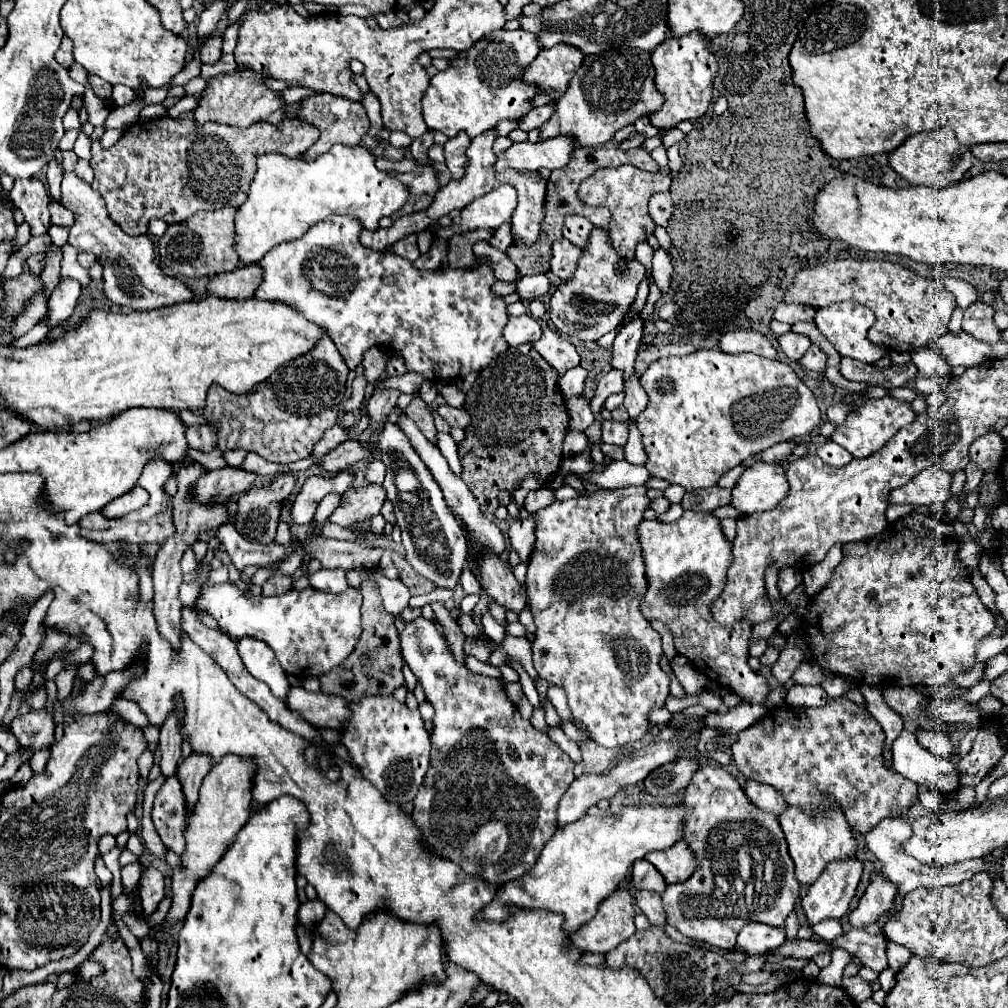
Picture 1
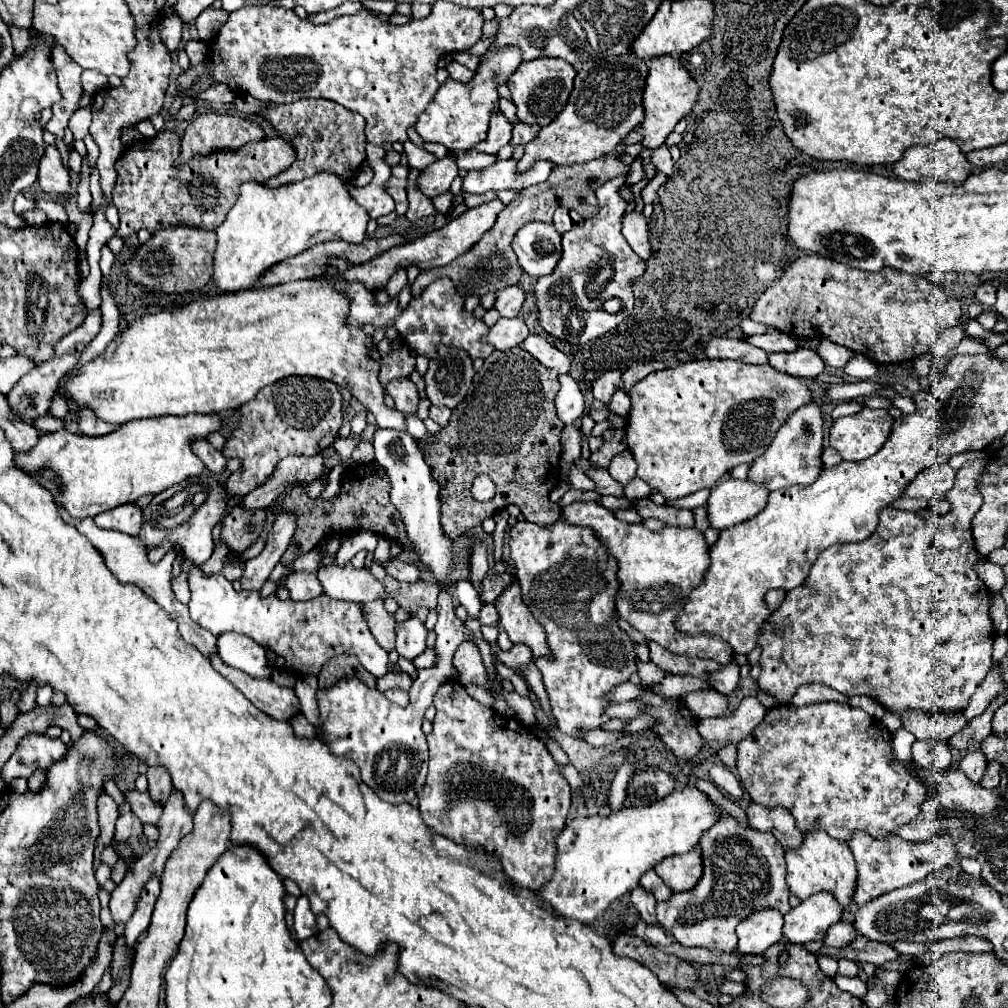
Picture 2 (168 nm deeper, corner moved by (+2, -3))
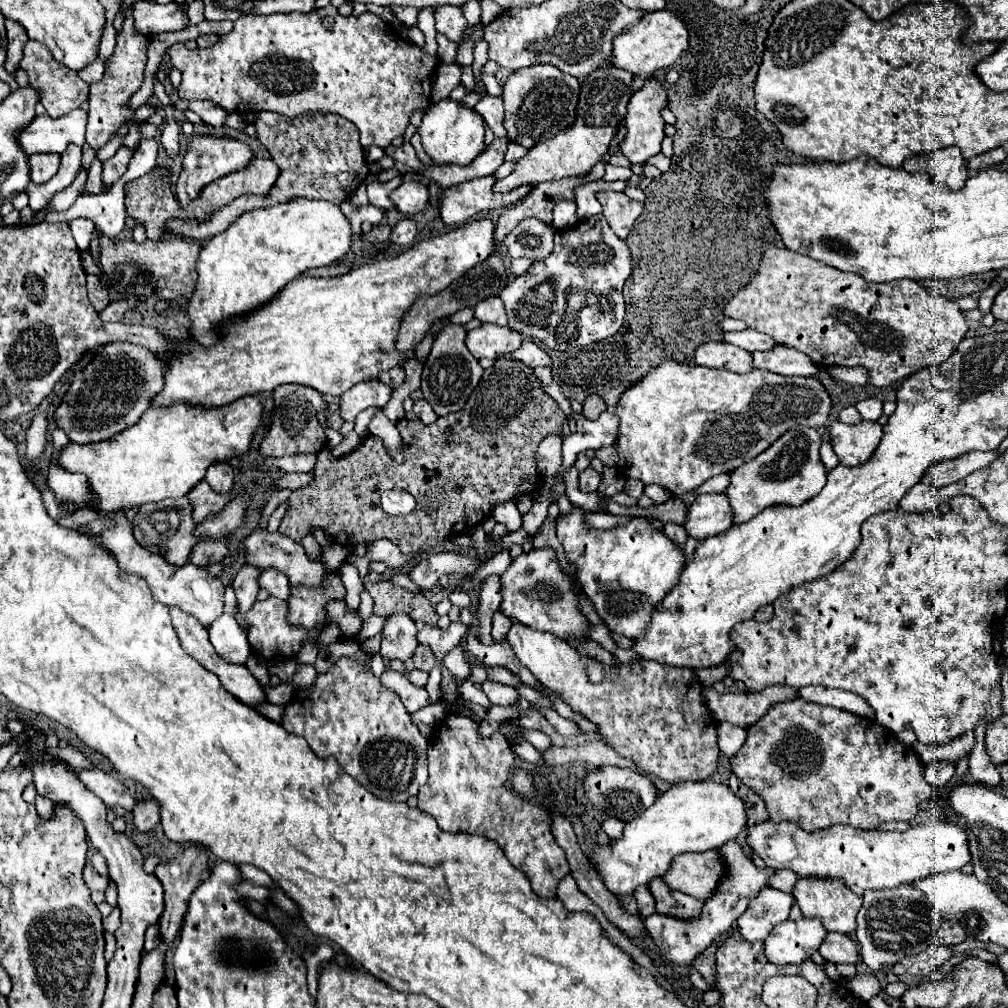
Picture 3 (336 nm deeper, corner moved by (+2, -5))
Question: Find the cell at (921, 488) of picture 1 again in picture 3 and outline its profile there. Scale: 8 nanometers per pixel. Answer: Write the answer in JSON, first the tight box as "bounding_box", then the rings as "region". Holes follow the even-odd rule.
{"bounding_box":[922,452,998,486],"region":[[[966,452],[960,458],[936,462],[934,466],[930,466],[930,470],[922,476],[922,482],[936,484],[936,486],[948,486],[948,484],[954,484],[966,478],[968,474],[976,470],[988,468],[996,458],[998,458],[998,452]]]}

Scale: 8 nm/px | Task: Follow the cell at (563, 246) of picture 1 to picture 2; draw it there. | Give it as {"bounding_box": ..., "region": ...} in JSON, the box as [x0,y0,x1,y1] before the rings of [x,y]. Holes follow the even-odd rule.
{"bounding_box":[512,222,562,276],"region":[[[530,222],[512,240],[518,264],[530,276],[548,276],[562,258],[562,236],[552,224]]]}

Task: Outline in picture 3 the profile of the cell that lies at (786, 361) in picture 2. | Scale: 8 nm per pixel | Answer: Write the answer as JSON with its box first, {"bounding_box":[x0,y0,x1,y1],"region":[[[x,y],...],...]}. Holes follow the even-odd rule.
{"bounding_box":[752,344,818,376],"region":[[[777,344],[772,350],[752,352],[752,366],[782,376],[816,376],[818,366],[794,348]]]}

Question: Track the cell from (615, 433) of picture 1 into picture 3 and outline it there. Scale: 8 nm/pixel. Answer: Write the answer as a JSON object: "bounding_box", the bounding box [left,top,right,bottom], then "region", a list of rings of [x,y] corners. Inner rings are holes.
{"bounding_box":[578,468,600,492],"region":[[[586,468],[580,476],[578,476],[578,488],[582,492],[596,492],[600,486],[600,476],[592,470],[592,468]]]}

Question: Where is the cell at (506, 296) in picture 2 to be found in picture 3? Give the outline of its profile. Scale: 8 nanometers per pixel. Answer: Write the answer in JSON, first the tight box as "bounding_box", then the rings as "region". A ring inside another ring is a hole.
{"bounding_box":[474,296,508,326],"region":[[[498,296],[478,302],[474,308],[474,318],[482,324],[498,324],[498,326],[506,326],[506,322],[508,322],[508,316],[504,312],[504,304],[500,304]]]}

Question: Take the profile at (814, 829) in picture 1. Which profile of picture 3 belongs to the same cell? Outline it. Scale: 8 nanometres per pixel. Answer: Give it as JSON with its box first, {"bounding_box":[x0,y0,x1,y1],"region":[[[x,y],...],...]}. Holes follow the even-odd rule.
{"bounding_box":[794,878,862,934],"region":[[[800,878],[794,886],[796,904],[802,908],[802,914],[806,918],[818,918],[826,932],[840,932],[840,934],[852,934],[856,930],[856,914],[862,906],[862,898],[854,892],[848,892],[844,884],[834,880],[822,880],[822,878]]]}

